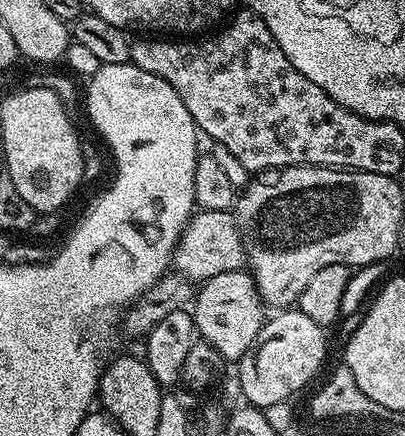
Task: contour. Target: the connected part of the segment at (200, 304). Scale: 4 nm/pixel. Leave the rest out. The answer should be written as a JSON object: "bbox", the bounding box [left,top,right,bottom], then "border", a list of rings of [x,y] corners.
{"bbox":[191,269,267,361],"border":[[[242,269],[231,273],[219,273],[215,277],[204,280],[191,304],[191,314],[196,334],[202,340],[214,346],[225,361],[231,361],[231,359],[239,361],[253,348],[259,329],[265,324],[267,308],[261,302],[261,295],[257,292],[252,274],[248,270]]]}

